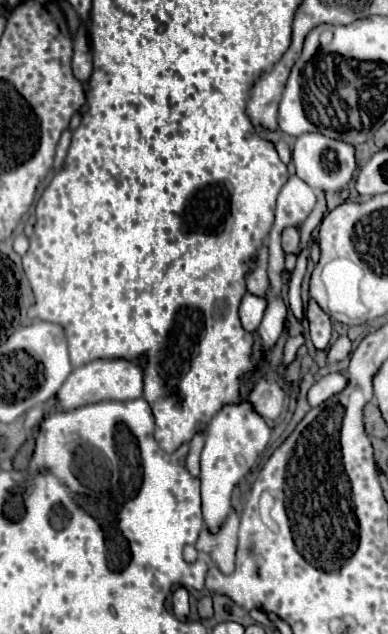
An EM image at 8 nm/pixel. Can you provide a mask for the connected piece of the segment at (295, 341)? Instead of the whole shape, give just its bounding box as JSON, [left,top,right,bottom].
[282,335,305,366]

